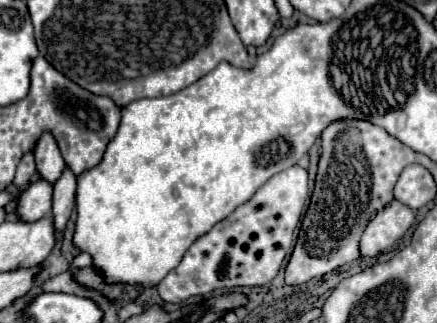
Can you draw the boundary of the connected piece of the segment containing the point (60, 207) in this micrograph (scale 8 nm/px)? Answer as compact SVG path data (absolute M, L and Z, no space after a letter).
M65 166L63 174L55 182L55 192L53 192L53 216L55 216L55 232L57 238L61 238L61 232L73 212L75 206L75 190L77 190L77 176Z

